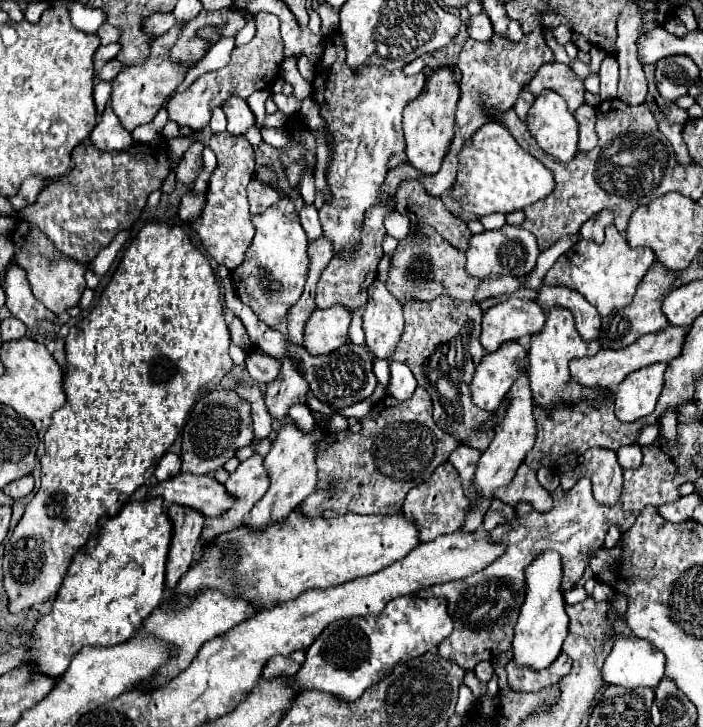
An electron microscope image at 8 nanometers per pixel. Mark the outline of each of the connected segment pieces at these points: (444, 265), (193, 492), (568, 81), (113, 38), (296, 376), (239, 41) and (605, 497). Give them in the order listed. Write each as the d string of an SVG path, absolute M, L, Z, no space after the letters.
M412 225L408 237L404 237L398 243L396 253L392 255L392 267L390 277L386 281L388 291L404 303L404 299L420 299L420 301L432 301L436 295L446 293L454 299L462 301L484 301L488 297L498 297L504 293L514 293L516 289L522 289L526 283L526 277L512 277L512 275L488 275L488 277L472 277L466 271L466 255L458 251L456 247L442 239L436 229L432 227L420 227Z
M182 473L156 485L150 495L162 497L164 507L170 507L172 503L180 503L180 505L196 507L206 517L224 515L236 503L236 499L226 491L226 487L218 483L212 475Z
M564 63L542 65L526 89L534 95L540 95L540 91L544 91L544 89L552 89L552 91L560 93L566 99L568 109L572 113L580 105L584 105L584 91L586 91L584 81L572 71L570 65L564 65Z
M105 23L100 27L97 35L100 37L101 45L108 45L110 43L118 42L121 35L121 29Z
M284 355L280 361L282 361L280 375L272 383L268 383L266 391L268 413L276 419L284 419L292 403L306 403L306 393L310 389L308 381L298 371L296 357Z
M238 9L238 11L242 11L242 15L246 17L246 27L235 36L235 41L236 45L246 45L256 35L256 23L254 23L254 15L248 13L246 9Z
M604 447L588 449L580 459L562 467L560 471L562 489L572 489L578 479L588 477L592 481L594 499L600 505L616 505L622 495L622 467L616 459L616 451Z

